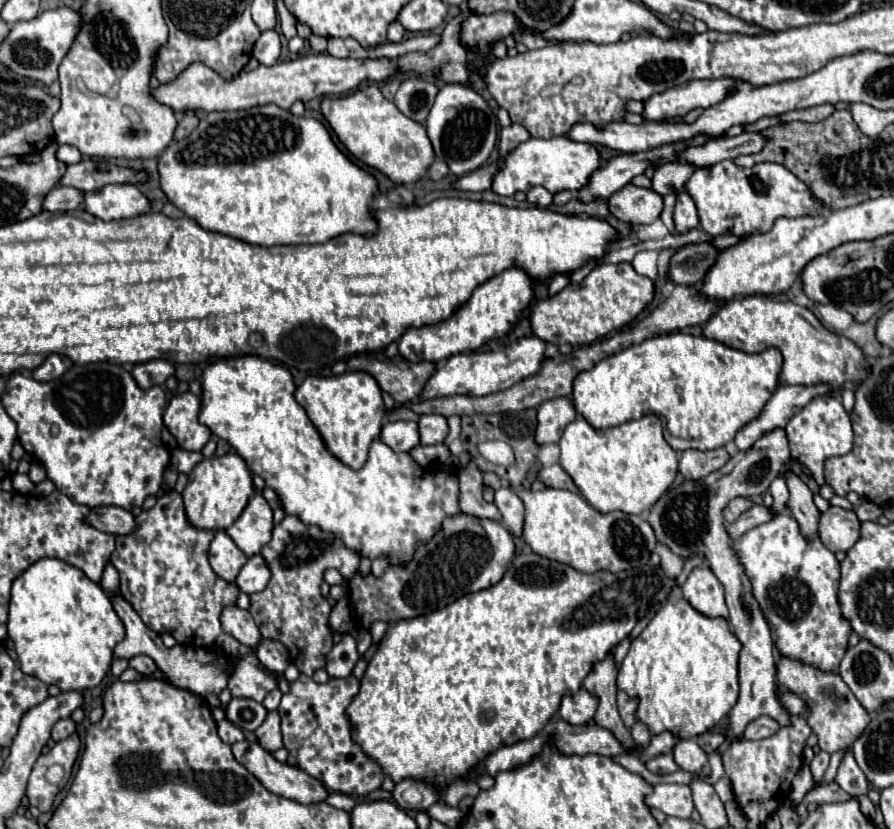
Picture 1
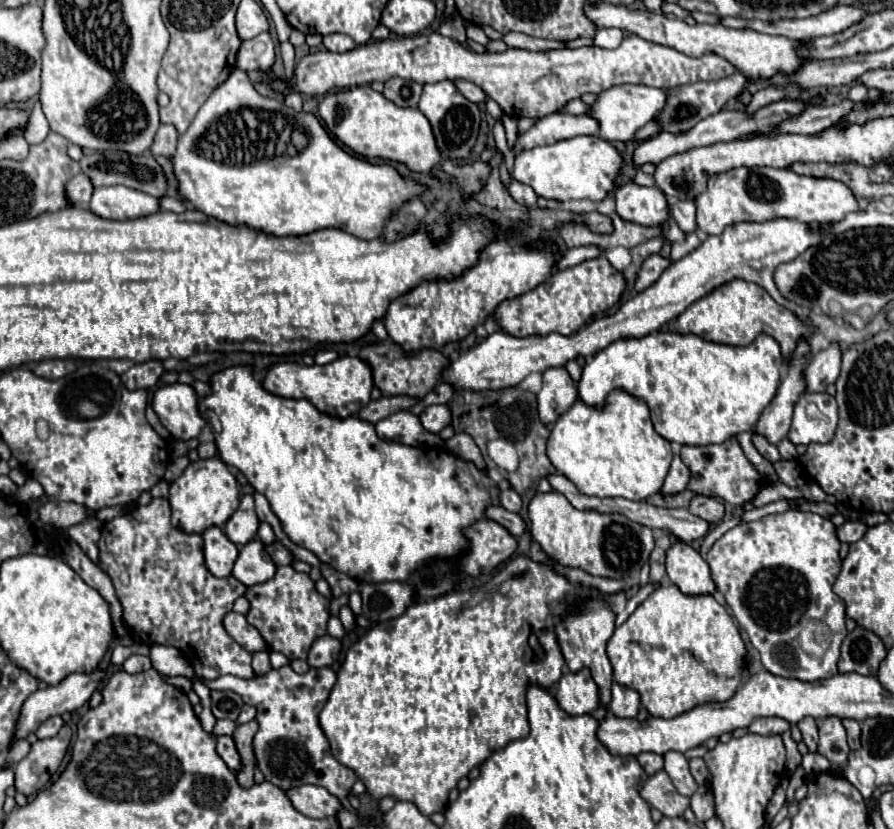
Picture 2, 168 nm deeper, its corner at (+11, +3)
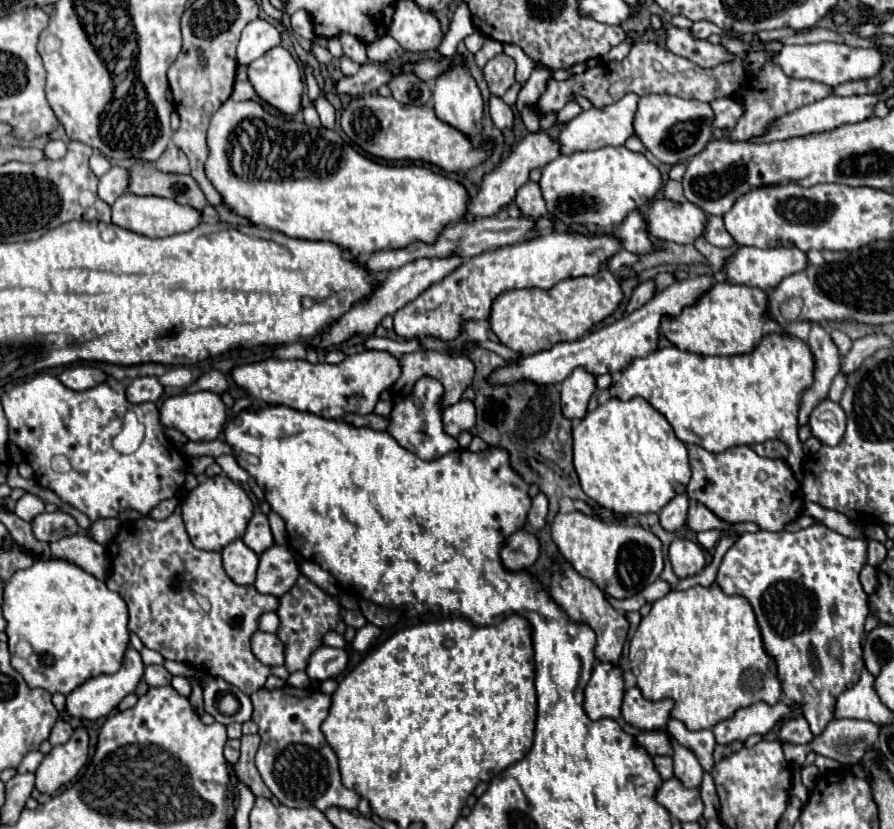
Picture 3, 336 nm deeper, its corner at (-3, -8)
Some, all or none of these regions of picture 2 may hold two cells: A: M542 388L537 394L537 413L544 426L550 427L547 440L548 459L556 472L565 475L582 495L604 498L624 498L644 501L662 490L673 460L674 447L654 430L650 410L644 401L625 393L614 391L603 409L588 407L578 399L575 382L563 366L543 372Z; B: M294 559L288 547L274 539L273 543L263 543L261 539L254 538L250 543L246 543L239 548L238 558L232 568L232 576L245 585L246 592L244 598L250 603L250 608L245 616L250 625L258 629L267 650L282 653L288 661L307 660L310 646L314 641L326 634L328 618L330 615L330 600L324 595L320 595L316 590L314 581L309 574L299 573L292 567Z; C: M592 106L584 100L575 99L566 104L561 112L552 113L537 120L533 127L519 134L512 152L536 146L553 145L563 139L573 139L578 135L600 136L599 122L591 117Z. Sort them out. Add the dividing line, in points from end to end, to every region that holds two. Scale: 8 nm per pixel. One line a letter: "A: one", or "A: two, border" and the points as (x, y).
A: two, border (577, 398), (563, 413), (550, 427)
B: two, border (263, 543), (263, 549), (275, 566), (275, 572), (267, 580), (252, 584), (247, 588)
C: two, border (561, 112), (575, 114), (588, 114)

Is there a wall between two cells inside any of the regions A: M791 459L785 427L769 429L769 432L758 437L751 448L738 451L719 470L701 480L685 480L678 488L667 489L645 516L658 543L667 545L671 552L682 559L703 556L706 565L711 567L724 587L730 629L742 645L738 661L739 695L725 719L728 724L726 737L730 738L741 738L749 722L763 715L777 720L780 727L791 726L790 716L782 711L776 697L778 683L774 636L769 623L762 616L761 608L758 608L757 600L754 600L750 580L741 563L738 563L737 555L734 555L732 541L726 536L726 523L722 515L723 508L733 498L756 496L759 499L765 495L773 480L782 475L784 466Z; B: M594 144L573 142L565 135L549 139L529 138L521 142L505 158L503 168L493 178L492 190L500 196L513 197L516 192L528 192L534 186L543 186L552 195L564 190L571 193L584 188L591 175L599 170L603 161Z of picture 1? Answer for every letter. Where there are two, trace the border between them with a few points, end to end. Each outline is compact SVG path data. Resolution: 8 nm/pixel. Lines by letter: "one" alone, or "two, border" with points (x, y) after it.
A: one
B: one

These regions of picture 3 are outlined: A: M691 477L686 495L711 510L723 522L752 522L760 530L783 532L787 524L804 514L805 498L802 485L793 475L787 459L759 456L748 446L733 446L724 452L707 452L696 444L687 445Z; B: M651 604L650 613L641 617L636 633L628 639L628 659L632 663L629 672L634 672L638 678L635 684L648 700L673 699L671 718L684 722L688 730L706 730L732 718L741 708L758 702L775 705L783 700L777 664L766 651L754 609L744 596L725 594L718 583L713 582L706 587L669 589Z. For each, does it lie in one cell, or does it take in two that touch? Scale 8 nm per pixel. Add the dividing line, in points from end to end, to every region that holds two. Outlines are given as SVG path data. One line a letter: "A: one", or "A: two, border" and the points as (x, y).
A: one
B: one

